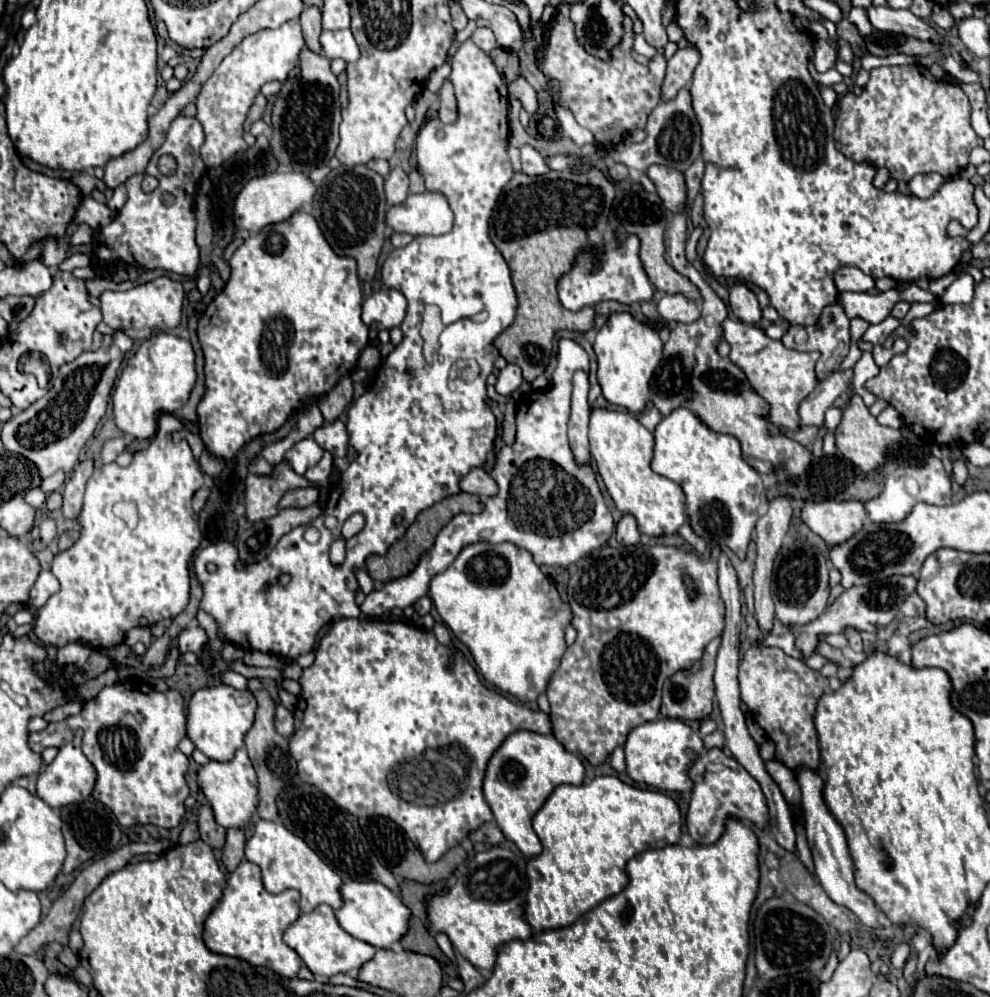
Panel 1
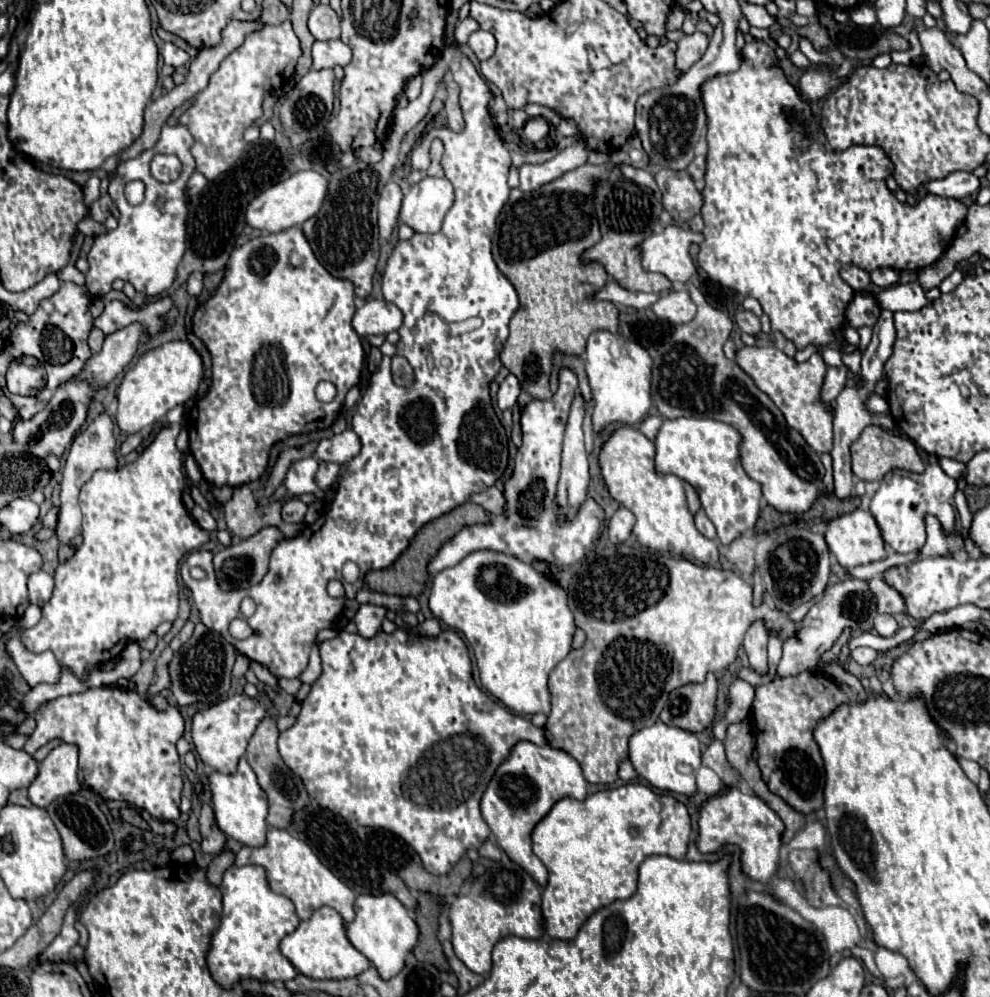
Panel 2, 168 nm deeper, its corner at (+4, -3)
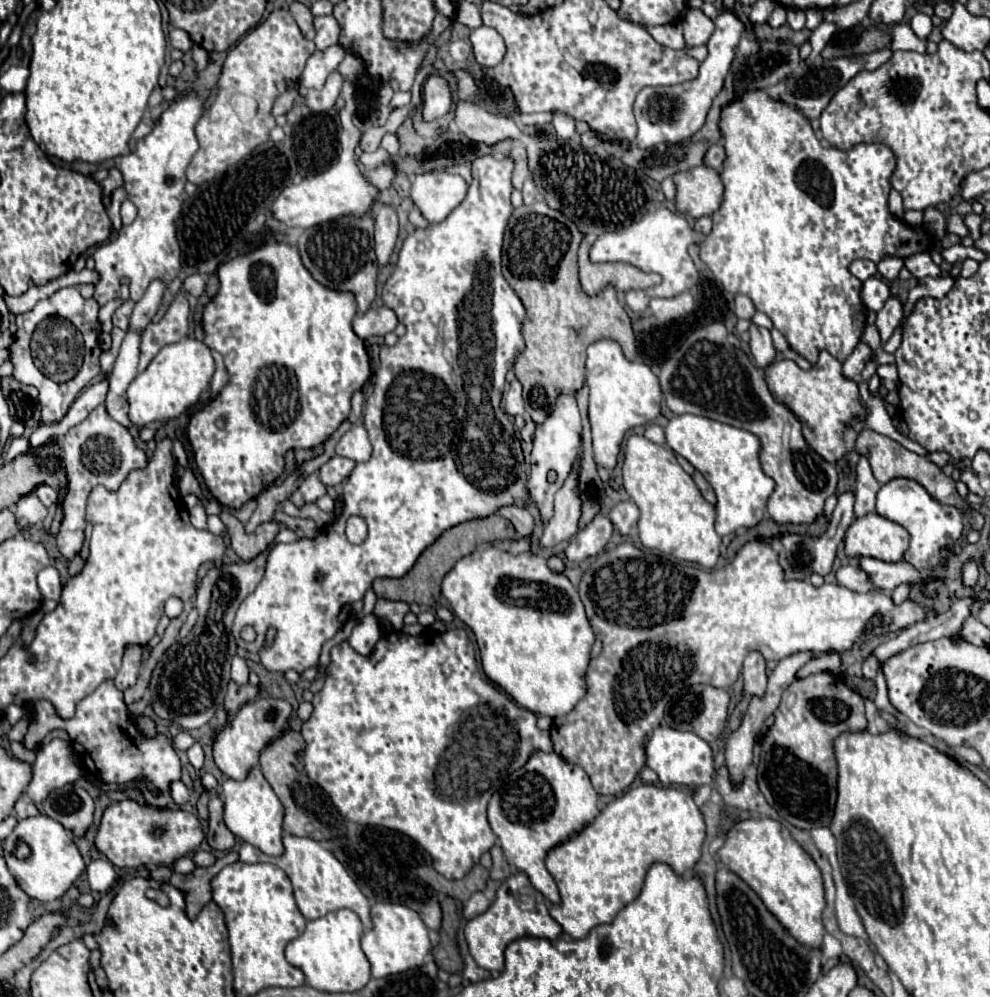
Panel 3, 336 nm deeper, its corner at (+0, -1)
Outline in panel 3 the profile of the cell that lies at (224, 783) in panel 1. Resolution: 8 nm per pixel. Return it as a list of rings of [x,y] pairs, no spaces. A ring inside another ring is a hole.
[[[253,768],[243,782],[227,780],[223,784],[223,802],[225,802],[225,824],[237,838],[253,844],[255,848],[259,848],[269,856],[277,856],[285,852],[281,844],[281,836],[283,836],[281,826],[283,826],[285,810],[259,768]]]

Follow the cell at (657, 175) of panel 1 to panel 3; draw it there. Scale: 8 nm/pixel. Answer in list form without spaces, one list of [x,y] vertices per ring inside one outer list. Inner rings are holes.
[[[697,166],[693,170],[673,176],[677,186],[677,210],[691,218],[711,216],[723,202],[721,174],[711,166]]]

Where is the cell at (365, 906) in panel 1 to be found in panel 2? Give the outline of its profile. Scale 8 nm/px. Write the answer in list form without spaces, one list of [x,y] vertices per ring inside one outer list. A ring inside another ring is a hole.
[[[359,894],[355,898],[355,920],[347,926],[349,942],[365,954],[379,970],[381,978],[393,978],[405,966],[405,956],[417,944],[417,924],[411,918],[409,910],[391,894]]]

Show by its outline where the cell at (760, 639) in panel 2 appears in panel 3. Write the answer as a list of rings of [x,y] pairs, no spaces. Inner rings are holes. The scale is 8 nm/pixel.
[[[751,652],[743,662],[743,682],[745,694],[763,696],[767,688],[767,674],[765,674],[765,658],[759,652]]]

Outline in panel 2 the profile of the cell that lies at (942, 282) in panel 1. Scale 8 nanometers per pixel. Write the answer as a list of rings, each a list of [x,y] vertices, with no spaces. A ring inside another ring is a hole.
[[[917,282],[911,284],[895,284],[891,288],[879,290],[875,294],[877,302],[881,304],[881,308],[897,312],[897,310],[921,310],[925,308],[925,304],[929,304],[929,298],[925,296],[925,292],[921,290],[921,286]]]

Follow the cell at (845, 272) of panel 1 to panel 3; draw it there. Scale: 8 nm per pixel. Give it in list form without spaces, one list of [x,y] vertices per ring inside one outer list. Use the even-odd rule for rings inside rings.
[[[853,260],[851,266],[849,266],[849,272],[863,282],[869,276],[875,276],[877,274],[877,266],[871,260]]]

